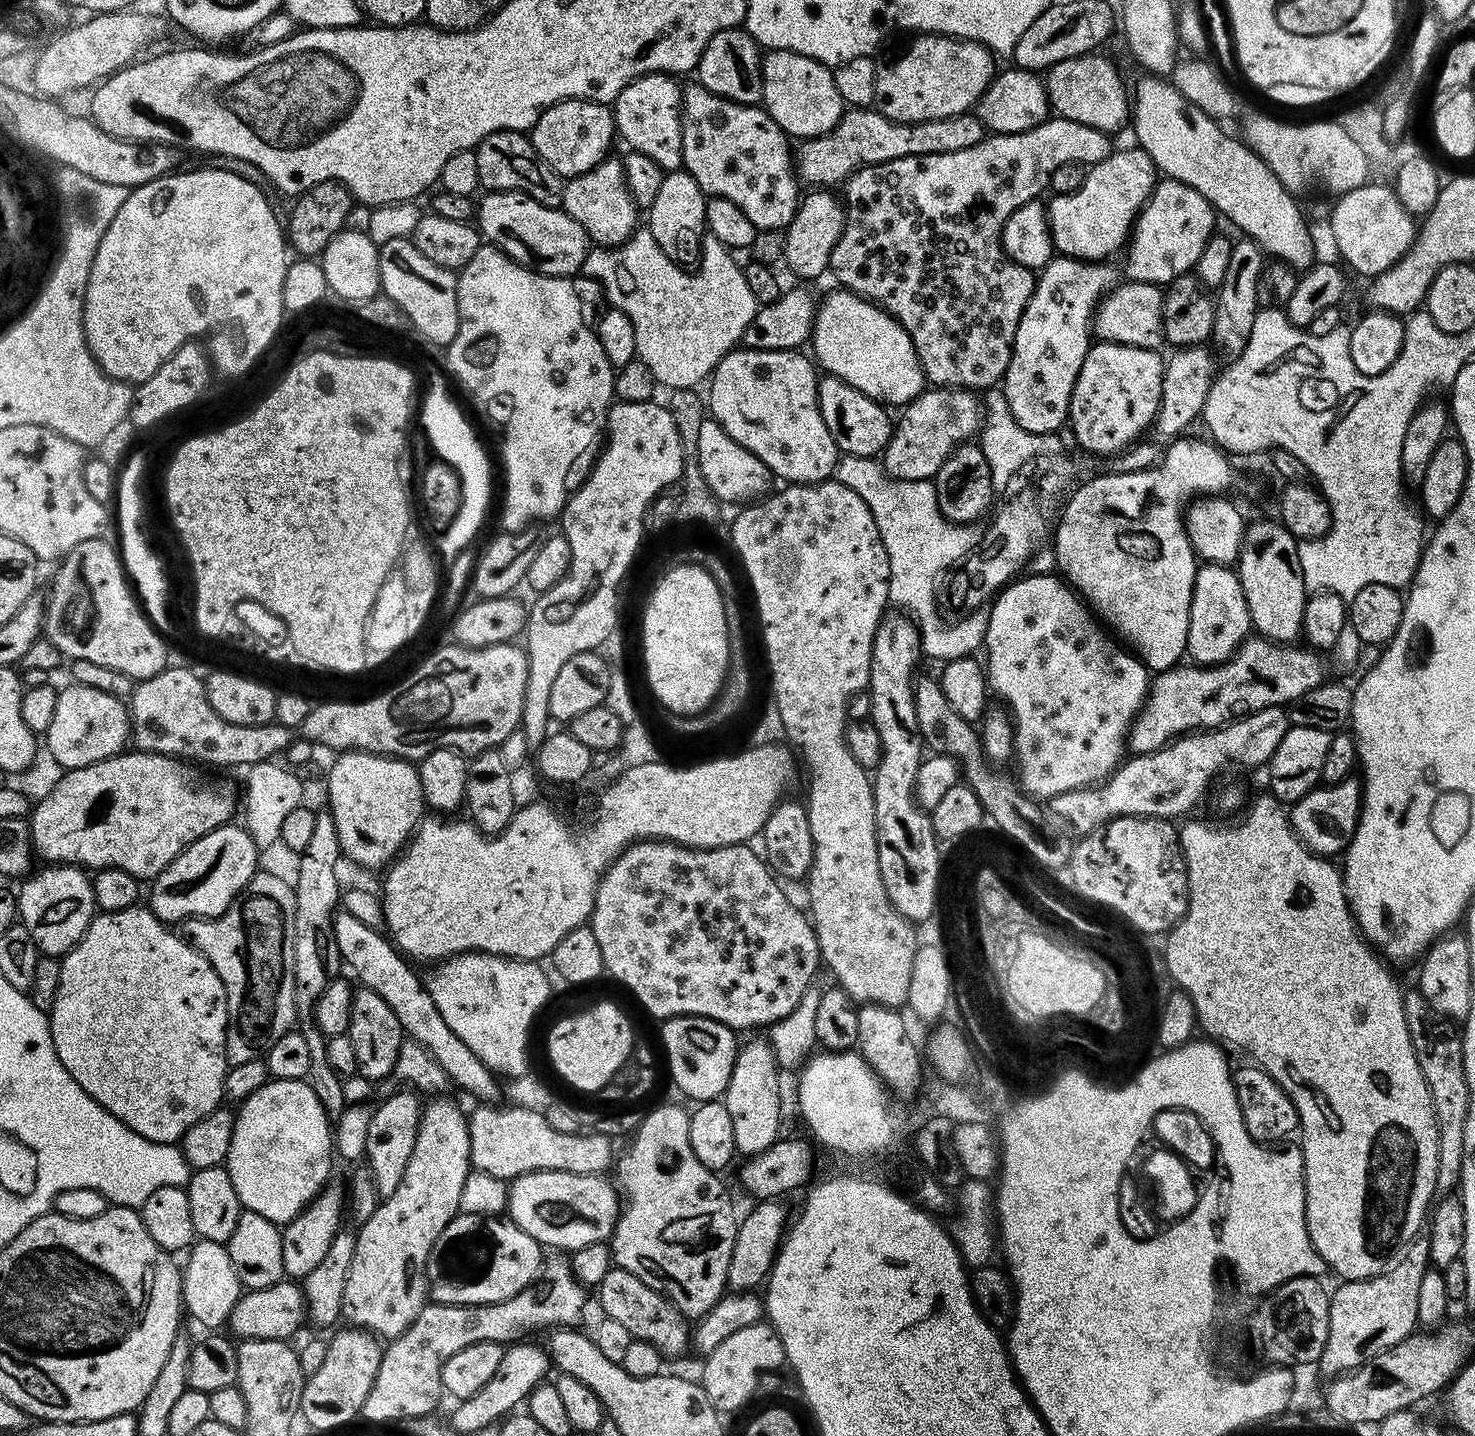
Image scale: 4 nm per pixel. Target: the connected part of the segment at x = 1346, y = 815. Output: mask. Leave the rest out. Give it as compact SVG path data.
M1349 778L1327 786L1317 786L1291 805L1288 820L1303 844L1318 856L1336 858L1343 853L1354 838L1360 821L1362 784L1359 779Z

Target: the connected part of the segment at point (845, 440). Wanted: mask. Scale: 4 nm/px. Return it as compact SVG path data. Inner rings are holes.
M821 375L816 389L822 422L826 422L826 430L830 430L830 438L834 438L841 453L844 456L879 457L892 437L894 420L888 417L889 409L837 376Z

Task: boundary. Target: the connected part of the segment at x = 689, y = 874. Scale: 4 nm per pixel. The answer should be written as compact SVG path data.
M641 840L629 844L623 854L614 860L596 885L596 901L590 927L598 938L598 950L602 950L607 975L625 984L640 999L640 1004L652 1016L701 1016L726 1025L733 1030L740 1028L763 1028L776 1024L802 999L808 987L814 984L816 971L822 968L820 947L811 919L803 911L789 904L780 889L781 881L766 863L765 857L752 849L751 843L731 844L721 848L688 848L685 844L671 844L668 840Z

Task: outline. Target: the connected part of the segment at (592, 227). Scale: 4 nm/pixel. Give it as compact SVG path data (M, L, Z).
M606 158L594 170L581 176L571 177L564 186L563 209L586 230L589 241L593 245L615 248L617 244L625 244L637 231L636 215L638 209L632 200L628 183L624 177L624 166L619 159Z

